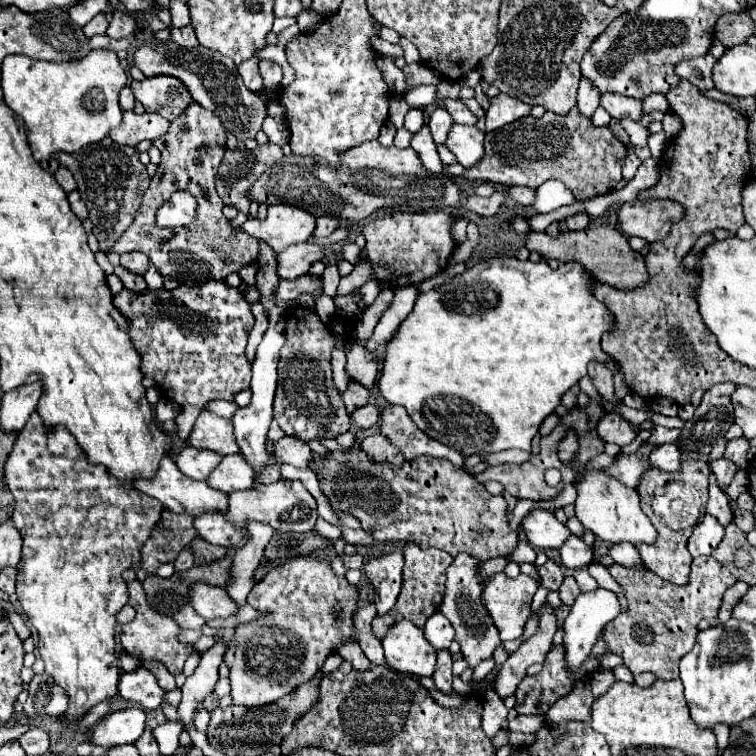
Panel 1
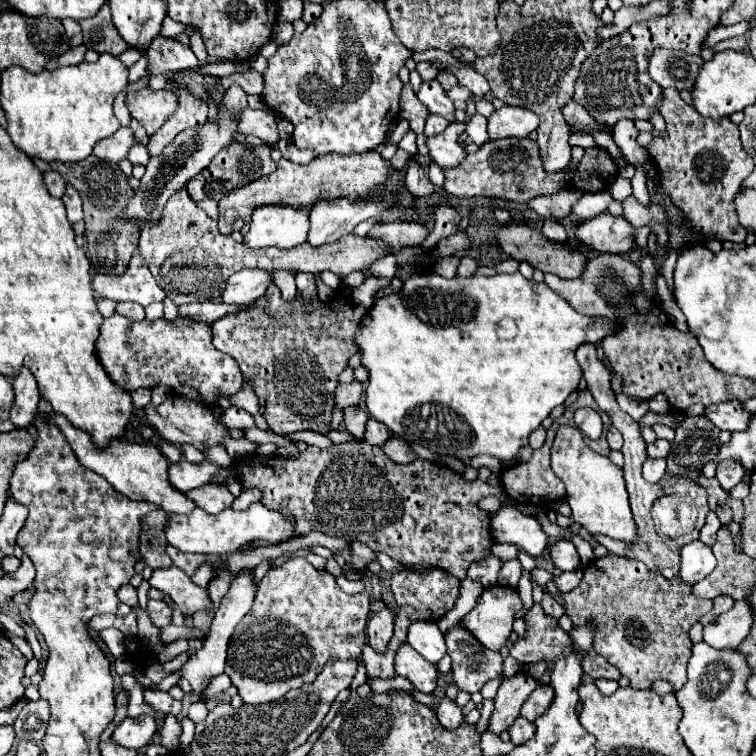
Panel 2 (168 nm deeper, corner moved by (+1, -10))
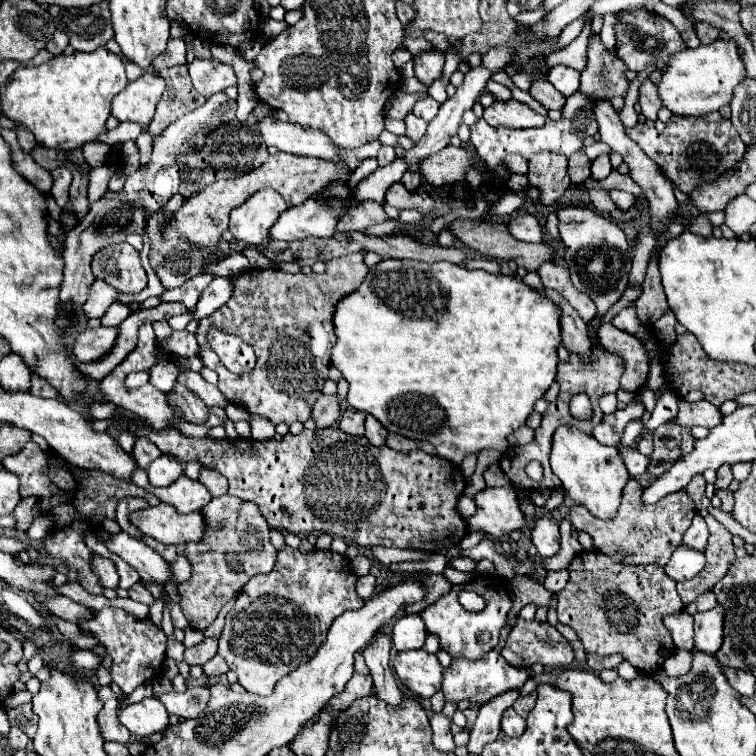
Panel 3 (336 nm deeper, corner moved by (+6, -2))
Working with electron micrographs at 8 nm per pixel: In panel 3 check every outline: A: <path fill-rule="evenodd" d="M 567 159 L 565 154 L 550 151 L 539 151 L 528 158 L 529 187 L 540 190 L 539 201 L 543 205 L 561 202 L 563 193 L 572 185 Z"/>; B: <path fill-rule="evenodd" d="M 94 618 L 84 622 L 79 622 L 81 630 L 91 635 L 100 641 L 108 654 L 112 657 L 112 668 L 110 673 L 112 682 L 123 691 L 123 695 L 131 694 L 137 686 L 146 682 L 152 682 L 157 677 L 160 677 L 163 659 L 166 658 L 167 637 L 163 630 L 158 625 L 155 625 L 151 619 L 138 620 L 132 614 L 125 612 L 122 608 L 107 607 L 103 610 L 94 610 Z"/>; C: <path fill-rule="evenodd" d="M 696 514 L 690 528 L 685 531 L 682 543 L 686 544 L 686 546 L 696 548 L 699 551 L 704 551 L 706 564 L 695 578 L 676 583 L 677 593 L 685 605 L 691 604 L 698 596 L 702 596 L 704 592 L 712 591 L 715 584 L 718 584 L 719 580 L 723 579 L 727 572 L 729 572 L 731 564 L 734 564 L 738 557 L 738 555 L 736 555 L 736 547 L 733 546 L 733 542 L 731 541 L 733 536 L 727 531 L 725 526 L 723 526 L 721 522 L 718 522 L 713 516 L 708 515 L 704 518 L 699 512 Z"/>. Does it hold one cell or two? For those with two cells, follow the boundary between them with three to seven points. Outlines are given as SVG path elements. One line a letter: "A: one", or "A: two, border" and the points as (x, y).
A: one
B: one
C: two, border (704, 518), (709, 535), (704, 550)

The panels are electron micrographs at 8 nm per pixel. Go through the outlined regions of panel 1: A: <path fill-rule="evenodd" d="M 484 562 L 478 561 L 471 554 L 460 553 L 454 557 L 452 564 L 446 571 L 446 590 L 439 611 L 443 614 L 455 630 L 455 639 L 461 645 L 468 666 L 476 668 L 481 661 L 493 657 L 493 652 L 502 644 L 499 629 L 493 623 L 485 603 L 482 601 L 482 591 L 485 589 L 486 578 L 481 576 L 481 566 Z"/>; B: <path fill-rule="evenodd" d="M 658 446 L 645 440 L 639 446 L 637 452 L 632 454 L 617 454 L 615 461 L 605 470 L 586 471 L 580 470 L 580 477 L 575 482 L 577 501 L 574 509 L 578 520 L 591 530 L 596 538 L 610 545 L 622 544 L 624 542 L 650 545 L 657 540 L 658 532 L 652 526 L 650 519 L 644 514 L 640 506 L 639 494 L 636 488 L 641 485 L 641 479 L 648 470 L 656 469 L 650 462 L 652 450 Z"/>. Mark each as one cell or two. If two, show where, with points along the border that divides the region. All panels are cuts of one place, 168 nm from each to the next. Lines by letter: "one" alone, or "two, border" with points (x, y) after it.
A: one
B: two, border (604, 470), (610, 477), (615, 477), (625, 485), (635, 489)

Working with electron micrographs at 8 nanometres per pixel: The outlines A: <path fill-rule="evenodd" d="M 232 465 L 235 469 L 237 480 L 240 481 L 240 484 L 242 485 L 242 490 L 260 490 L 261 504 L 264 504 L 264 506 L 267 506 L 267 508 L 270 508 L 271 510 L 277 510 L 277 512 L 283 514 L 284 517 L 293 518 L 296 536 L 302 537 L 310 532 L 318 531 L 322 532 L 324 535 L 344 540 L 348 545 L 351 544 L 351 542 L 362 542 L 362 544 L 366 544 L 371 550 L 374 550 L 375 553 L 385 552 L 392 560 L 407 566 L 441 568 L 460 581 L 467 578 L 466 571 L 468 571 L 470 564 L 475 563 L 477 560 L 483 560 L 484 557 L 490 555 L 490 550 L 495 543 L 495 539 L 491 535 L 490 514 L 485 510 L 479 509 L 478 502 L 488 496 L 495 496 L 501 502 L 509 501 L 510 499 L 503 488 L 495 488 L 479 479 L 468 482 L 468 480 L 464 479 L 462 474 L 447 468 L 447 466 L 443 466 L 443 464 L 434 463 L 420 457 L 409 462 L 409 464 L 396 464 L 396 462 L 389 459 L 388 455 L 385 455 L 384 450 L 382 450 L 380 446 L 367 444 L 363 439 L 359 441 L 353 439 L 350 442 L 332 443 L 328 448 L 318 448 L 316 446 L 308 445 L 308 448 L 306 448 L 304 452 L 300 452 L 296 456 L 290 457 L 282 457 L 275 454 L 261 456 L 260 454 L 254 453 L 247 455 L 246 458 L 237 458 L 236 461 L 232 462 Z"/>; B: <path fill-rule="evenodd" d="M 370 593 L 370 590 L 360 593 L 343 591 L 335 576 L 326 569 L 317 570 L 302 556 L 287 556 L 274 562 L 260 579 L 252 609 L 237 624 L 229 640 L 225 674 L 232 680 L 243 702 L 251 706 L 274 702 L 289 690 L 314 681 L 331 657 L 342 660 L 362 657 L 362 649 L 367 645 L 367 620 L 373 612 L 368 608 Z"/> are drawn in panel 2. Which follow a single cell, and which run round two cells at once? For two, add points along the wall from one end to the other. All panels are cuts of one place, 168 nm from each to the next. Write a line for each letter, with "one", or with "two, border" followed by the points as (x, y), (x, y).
A: one
B: one

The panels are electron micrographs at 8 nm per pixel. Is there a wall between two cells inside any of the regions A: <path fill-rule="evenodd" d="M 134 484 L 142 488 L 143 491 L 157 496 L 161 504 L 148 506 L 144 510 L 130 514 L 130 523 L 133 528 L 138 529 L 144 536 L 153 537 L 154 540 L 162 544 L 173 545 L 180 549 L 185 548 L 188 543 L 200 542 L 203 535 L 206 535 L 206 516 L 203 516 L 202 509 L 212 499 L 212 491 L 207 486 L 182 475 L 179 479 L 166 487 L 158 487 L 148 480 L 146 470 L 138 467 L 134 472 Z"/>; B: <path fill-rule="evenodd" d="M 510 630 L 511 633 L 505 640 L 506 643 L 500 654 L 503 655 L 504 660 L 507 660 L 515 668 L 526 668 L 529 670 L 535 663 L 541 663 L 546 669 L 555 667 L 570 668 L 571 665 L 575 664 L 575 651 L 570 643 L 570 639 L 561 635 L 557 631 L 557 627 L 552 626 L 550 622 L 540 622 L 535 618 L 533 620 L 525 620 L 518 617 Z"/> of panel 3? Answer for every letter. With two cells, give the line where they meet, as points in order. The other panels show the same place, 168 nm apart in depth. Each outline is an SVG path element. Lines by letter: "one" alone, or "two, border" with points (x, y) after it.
A: two, border (161, 503), (170, 503), (183, 513), (201, 511)
B: one

